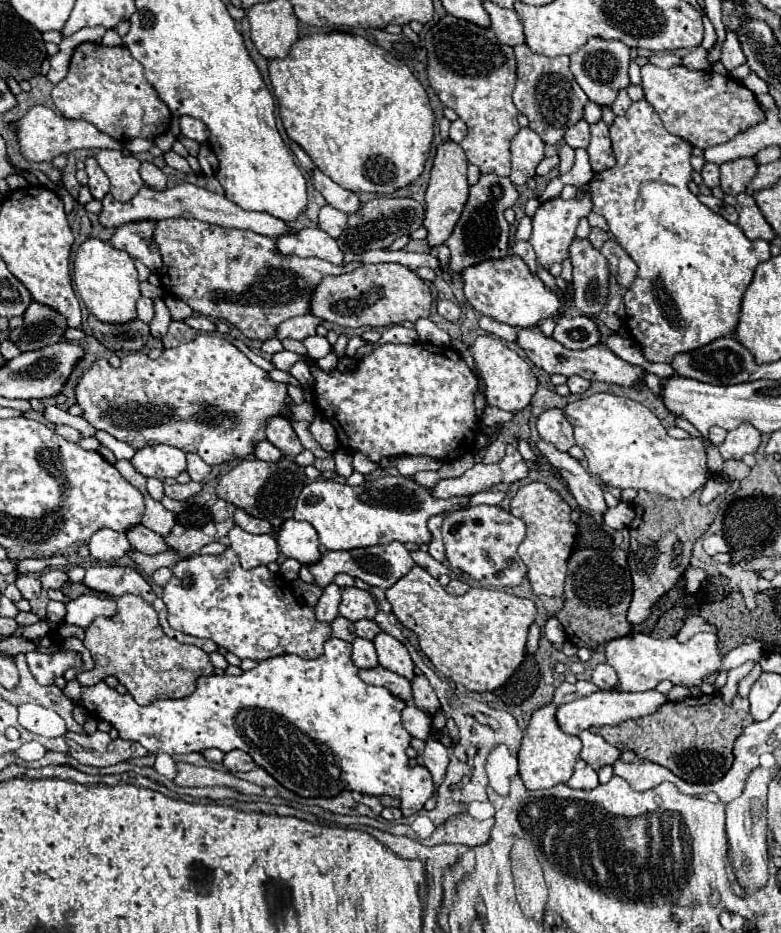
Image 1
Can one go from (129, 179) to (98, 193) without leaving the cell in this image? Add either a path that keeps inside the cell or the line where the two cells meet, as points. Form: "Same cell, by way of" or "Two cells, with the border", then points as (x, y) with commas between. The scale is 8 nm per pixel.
Two cells, with the border (96, 157), (96, 160), (98, 161), (100, 168), (104, 170), (104, 172), (108, 175), (108, 178), (110, 179), (109, 193)

